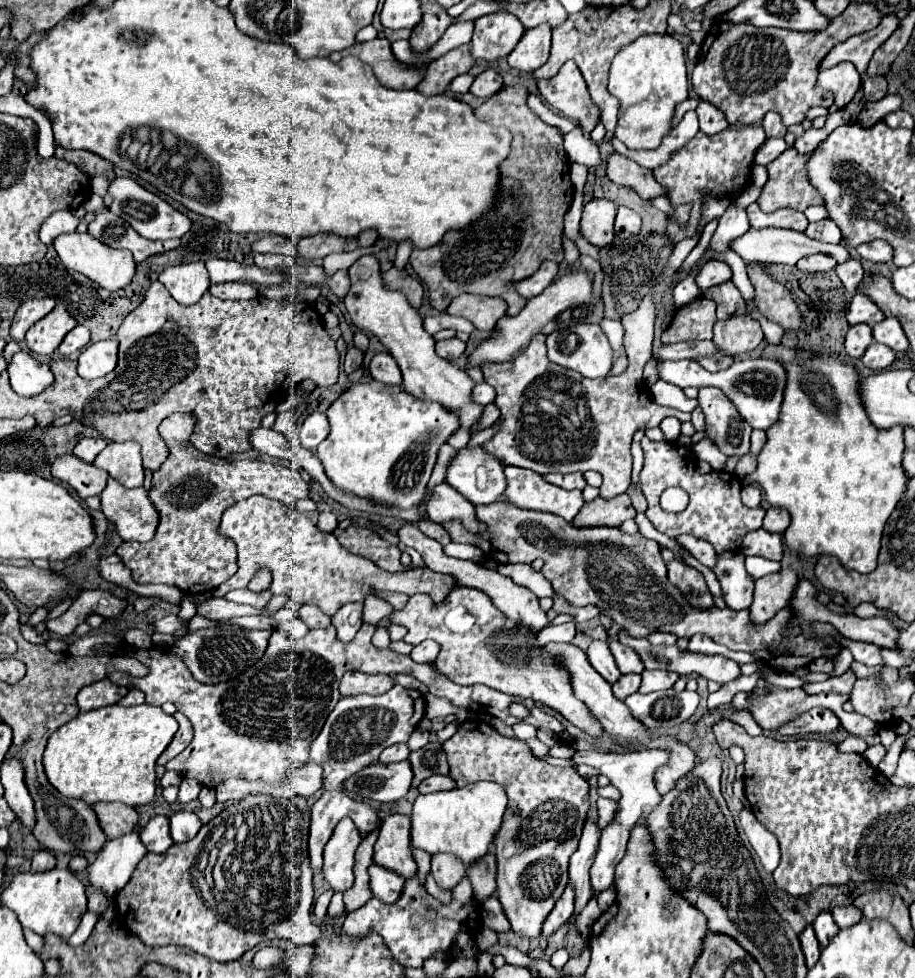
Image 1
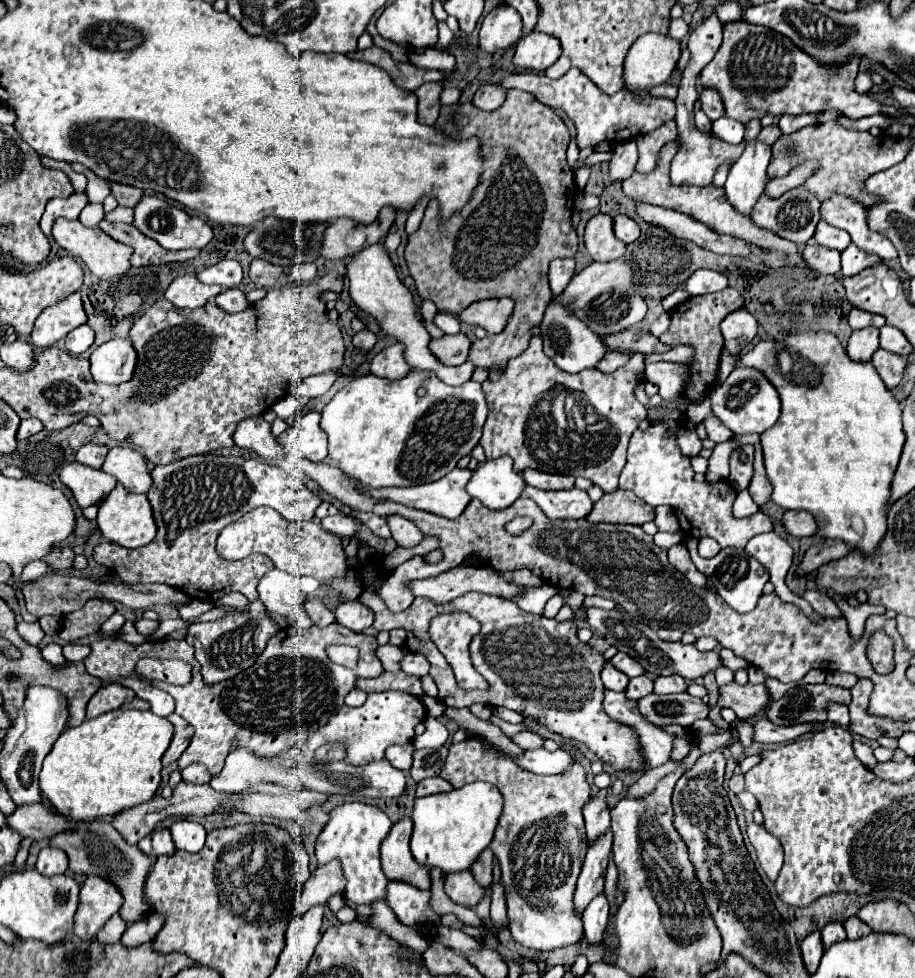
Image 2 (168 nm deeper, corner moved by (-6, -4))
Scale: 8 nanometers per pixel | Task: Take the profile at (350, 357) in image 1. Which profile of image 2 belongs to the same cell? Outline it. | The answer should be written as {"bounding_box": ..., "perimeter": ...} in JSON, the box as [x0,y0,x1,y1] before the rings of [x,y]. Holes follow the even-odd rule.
{"bounding_box":[352,330,376,352],"perimeter":[[[360,330],[360,332],[354,334],[352,342],[354,342],[356,348],[360,348],[364,352],[370,352],[374,348],[374,344],[376,344],[376,334],[370,332],[370,330]]]}

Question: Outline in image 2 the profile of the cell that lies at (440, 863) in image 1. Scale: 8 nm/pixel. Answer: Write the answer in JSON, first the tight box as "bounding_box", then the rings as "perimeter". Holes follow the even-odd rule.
{"bounding_box":[446,870,486,908],"perimeter":[[[464,870],[460,874],[448,874],[446,876],[446,894],[452,898],[452,902],[476,908],[478,902],[486,896],[486,888],[482,888],[470,874],[470,870]]]}

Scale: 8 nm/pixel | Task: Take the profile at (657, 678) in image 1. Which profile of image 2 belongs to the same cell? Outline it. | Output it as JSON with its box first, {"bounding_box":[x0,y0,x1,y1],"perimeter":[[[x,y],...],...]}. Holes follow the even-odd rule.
{"bounding_box":[654,676,686,694],"perimeter":[[[658,676],[654,682],[654,694],[676,694],[686,692],[686,680],[682,676]]]}

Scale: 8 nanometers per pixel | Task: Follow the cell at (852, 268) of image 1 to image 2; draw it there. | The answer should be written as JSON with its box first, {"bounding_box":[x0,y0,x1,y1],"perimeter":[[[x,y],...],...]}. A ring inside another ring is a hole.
{"bounding_box":[842,244,880,276],"perimeter":[[[850,244],[844,252],[842,252],[842,276],[852,276],[858,274],[860,270],[878,264],[880,258],[876,258],[874,254],[868,254],[864,250],[860,250],[856,244]]]}

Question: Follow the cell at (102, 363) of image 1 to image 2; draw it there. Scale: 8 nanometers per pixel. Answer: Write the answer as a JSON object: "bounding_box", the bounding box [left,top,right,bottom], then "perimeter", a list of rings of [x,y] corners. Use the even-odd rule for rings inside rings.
{"bounding_box":[92,338,136,384],"perimeter":[[[116,338],[98,346],[92,356],[92,376],[104,384],[128,382],[136,370],[136,350],[128,338]]]}

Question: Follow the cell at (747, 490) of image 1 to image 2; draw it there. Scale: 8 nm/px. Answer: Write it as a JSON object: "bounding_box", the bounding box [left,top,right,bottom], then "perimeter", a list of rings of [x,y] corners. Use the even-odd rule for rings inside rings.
{"bounding_box":[732,490,760,518],"perimeter":[[[744,490],[744,492],[738,492],[736,500],[734,500],[734,506],[732,506],[732,514],[736,514],[736,518],[746,518],[746,516],[752,516],[754,512],[758,512],[760,508],[756,506],[756,502],[752,502],[750,494]]]}

